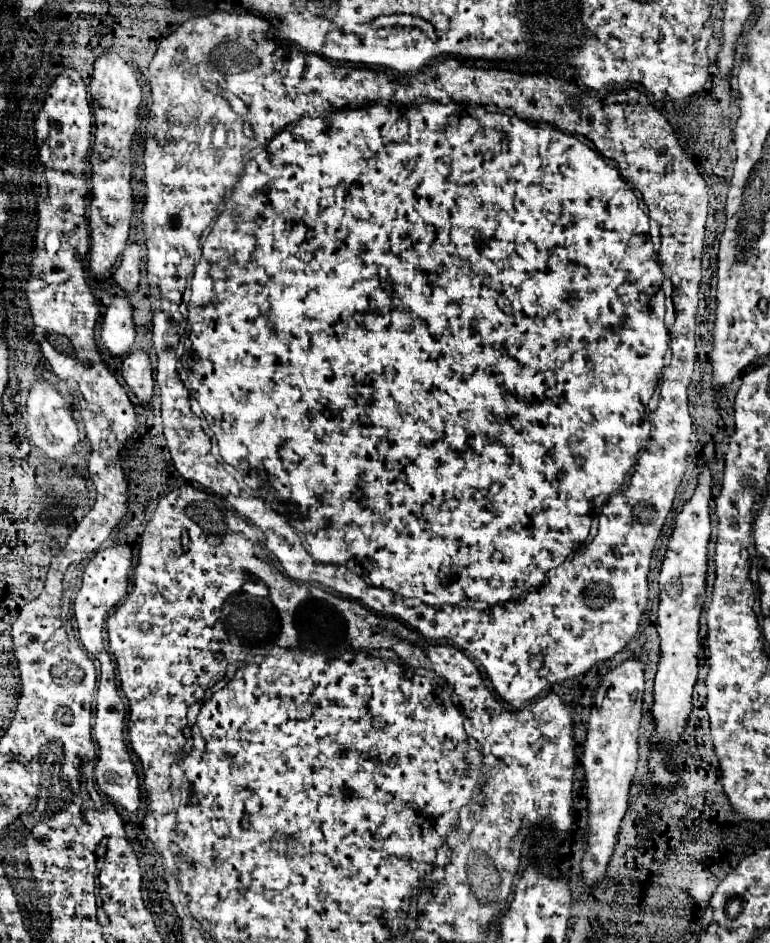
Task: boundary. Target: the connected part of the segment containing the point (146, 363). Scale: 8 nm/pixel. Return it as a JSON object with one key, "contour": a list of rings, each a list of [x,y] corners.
{"contour":[[[146,350],[130,352],[122,362],[122,376],[140,402],[148,402],[154,390],[150,354]]]}

